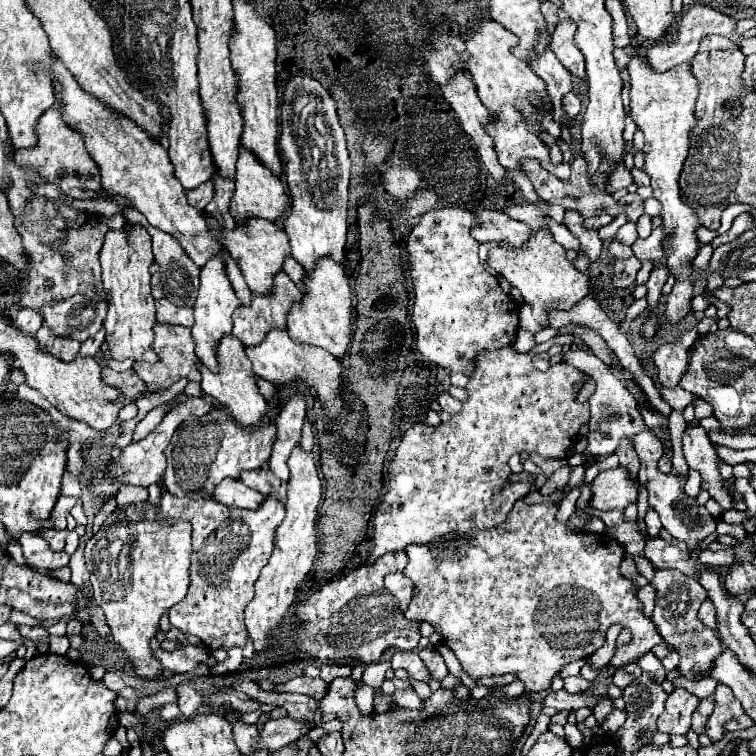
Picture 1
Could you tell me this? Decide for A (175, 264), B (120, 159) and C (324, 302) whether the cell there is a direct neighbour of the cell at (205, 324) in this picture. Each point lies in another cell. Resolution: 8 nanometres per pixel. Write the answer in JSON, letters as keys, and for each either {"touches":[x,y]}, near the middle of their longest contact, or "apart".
{"A":{"touches":[198,288]},"B":{"touches":[211,256]},"C":"apart"}

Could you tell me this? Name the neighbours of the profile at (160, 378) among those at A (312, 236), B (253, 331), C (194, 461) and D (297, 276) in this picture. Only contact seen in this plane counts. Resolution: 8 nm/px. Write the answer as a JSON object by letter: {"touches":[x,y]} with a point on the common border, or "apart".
{"A":"apart","B":"apart","C":"apart","D":"apart"}

